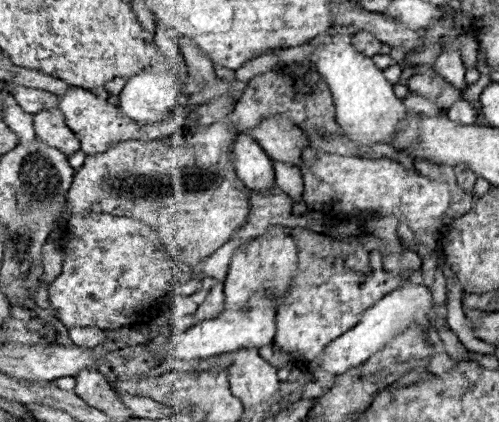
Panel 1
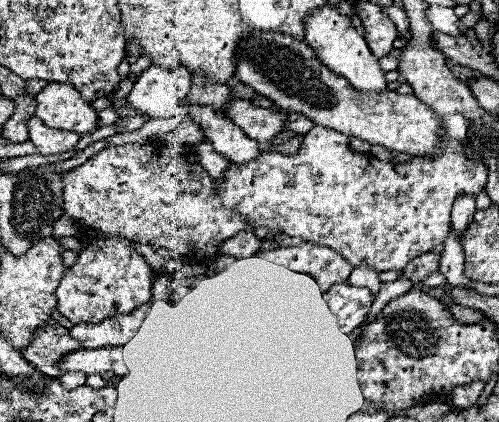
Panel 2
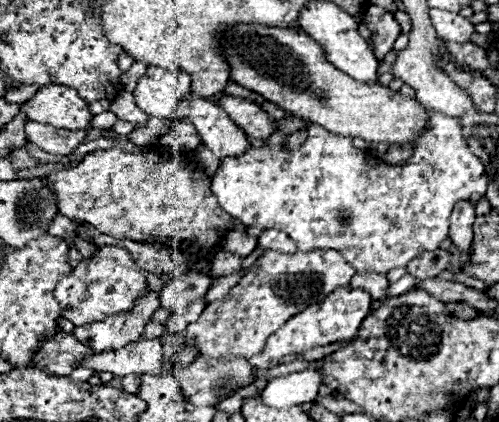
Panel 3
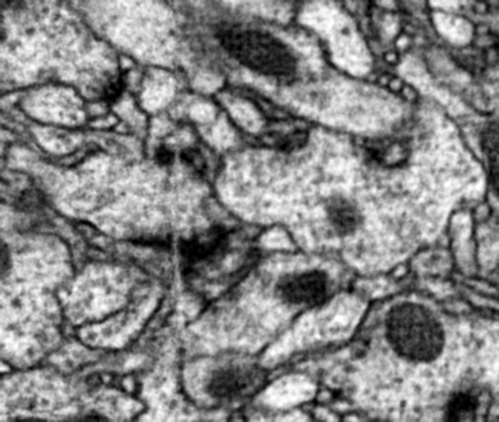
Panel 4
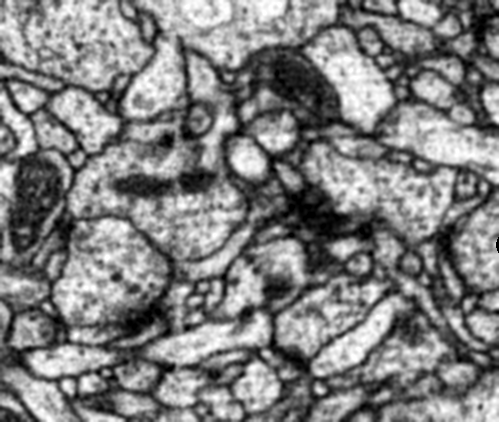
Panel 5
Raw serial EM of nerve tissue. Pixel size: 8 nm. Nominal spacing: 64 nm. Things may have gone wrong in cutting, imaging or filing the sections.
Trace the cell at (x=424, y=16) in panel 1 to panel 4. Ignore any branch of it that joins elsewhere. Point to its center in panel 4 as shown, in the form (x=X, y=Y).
(x=458, y=32)

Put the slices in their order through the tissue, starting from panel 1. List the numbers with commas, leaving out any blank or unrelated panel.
1, 5, 2, 3, 4

